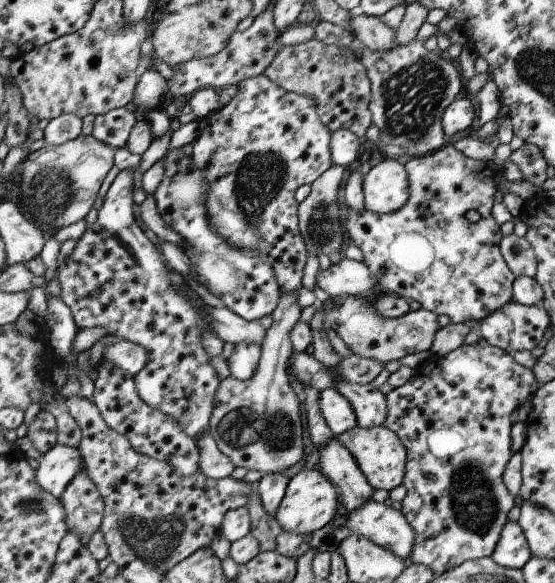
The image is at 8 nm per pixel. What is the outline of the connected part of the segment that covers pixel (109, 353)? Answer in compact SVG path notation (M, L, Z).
M122 341L105 348L102 360L114 362L123 370L137 375L150 361L150 352L142 344Z

